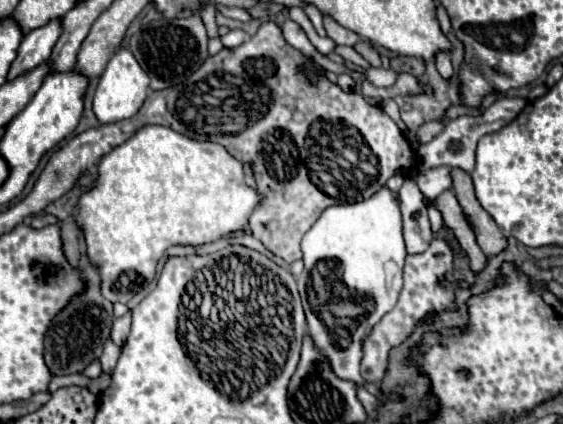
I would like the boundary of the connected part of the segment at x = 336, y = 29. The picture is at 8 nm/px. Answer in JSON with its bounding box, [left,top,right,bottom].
[323,16,359,46]

